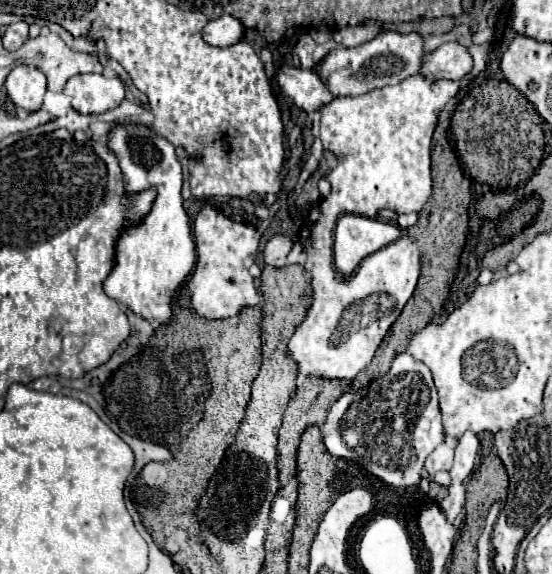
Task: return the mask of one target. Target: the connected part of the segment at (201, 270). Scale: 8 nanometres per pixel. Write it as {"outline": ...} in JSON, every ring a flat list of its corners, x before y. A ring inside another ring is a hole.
{"outline":[[206,205,194,221,194,241,198,259,188,281,192,291,192,309,206,319,226,319,234,317,244,307,254,307,258,303,258,291,248,269,256,261,260,233,250,225,230,221,220,211]]}

